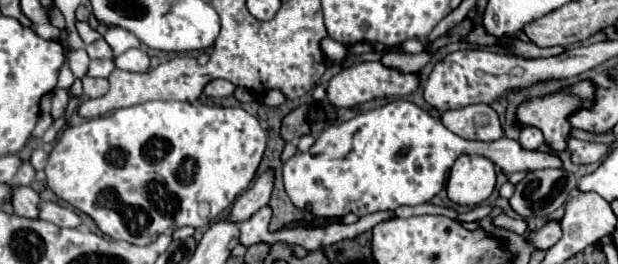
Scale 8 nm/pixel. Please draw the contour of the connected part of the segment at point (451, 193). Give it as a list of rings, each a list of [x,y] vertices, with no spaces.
[[[460,155],[446,183],[448,197],[458,205],[474,207],[490,197],[496,185],[494,163],[482,155]]]

